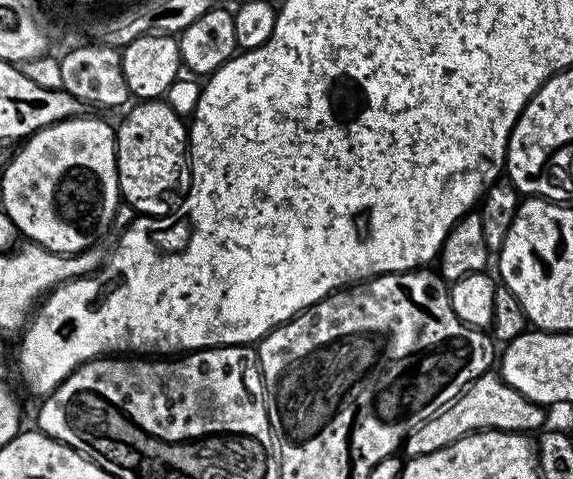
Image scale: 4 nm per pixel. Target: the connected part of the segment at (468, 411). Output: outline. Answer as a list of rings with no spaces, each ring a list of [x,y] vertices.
[[[489,369],[472,380],[450,407],[444,408],[411,432],[405,440],[404,451],[407,451],[405,454],[409,458],[415,459],[421,455],[436,453],[436,449],[444,449],[476,431],[537,432],[543,426],[541,423],[546,419],[546,411],[543,404],[533,403],[528,397],[516,393],[512,385],[502,380],[501,374]]]

